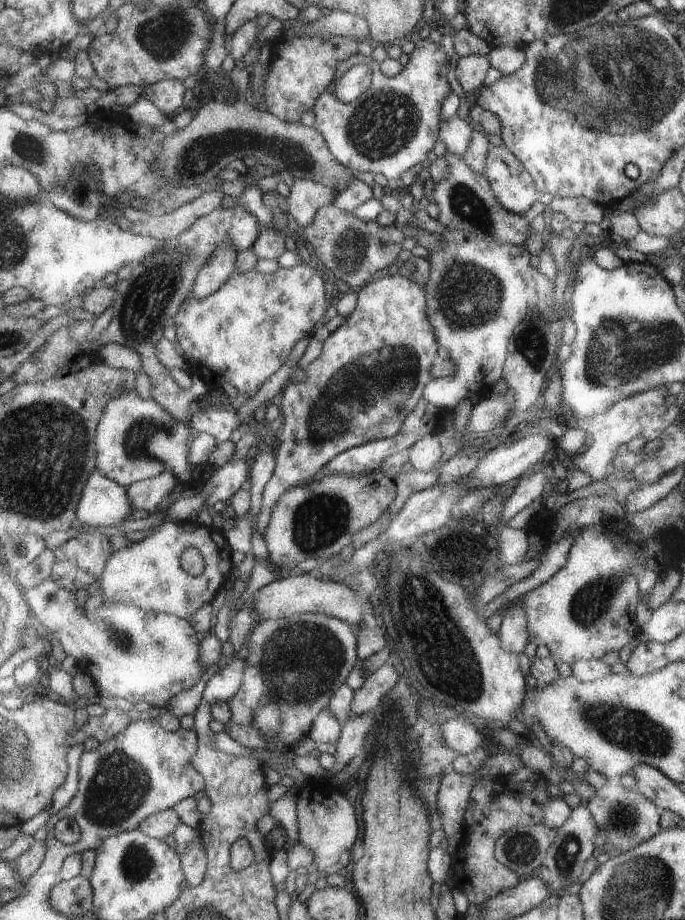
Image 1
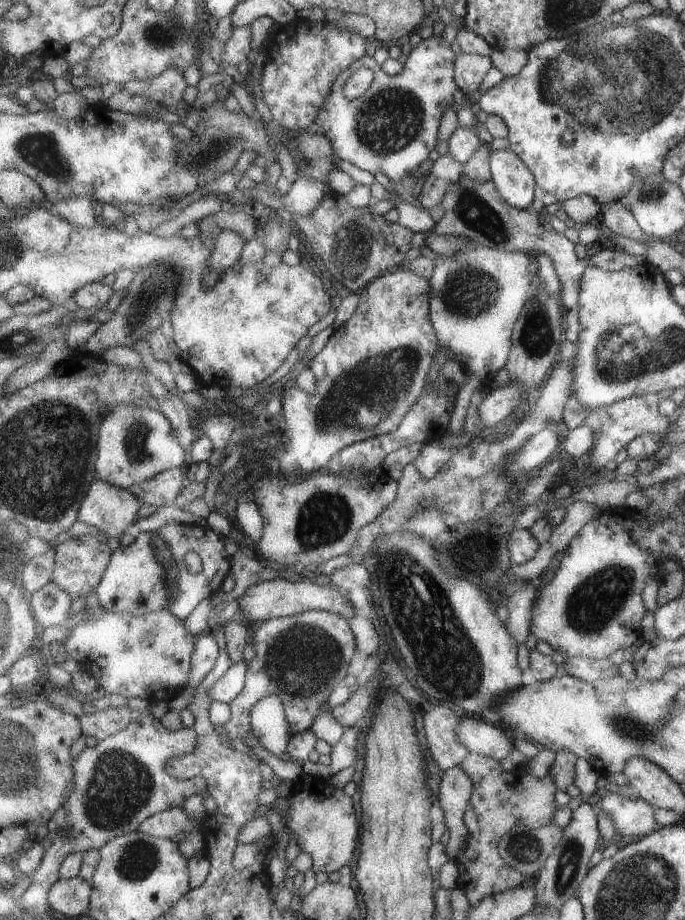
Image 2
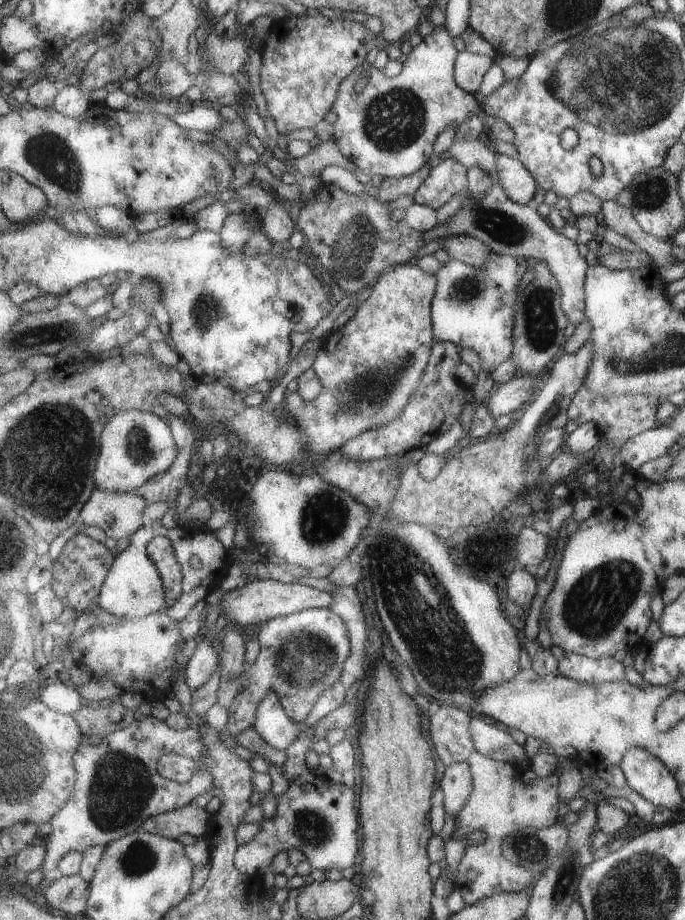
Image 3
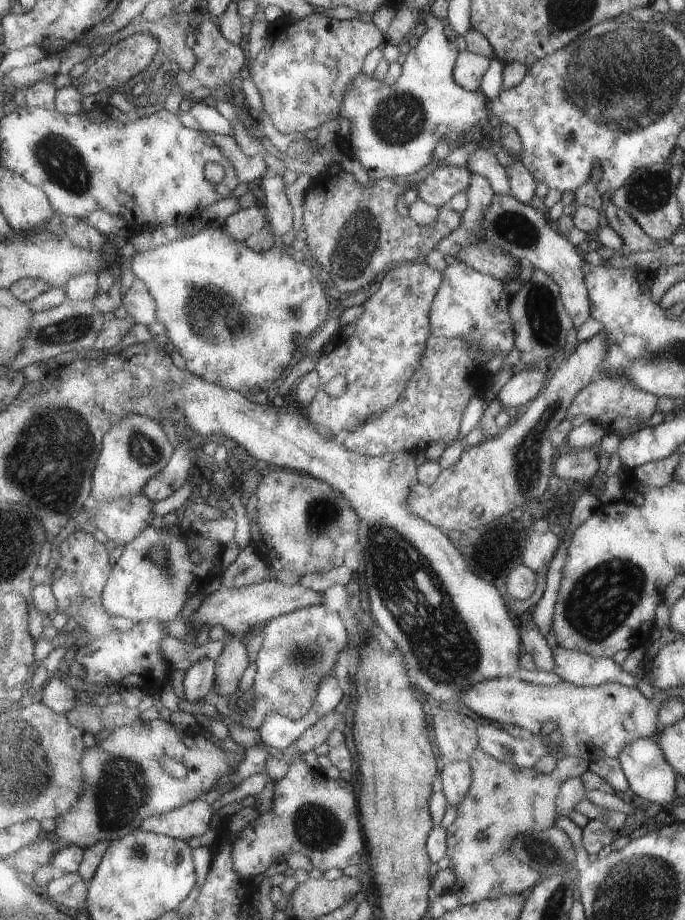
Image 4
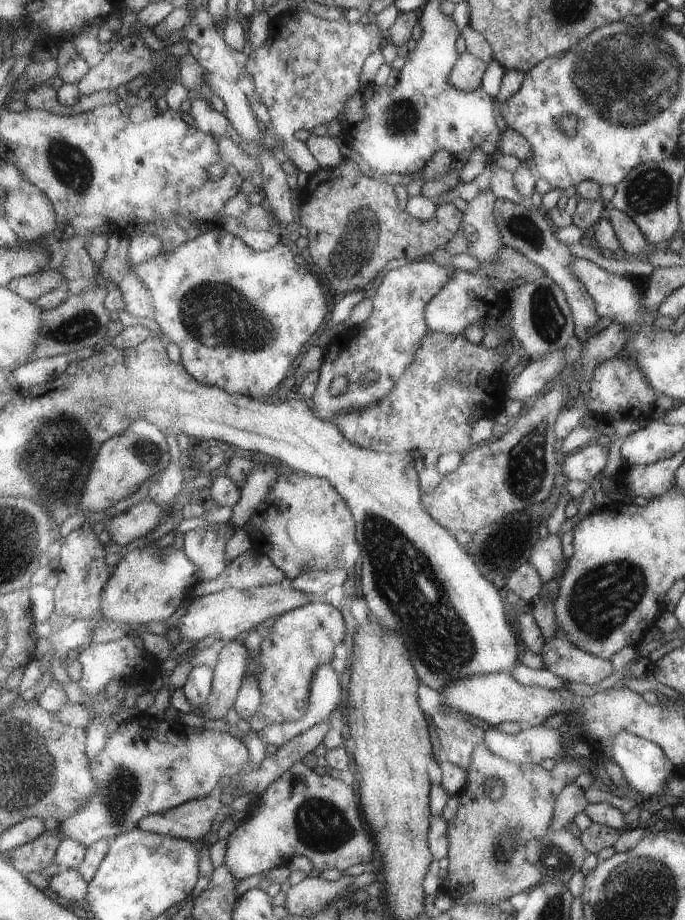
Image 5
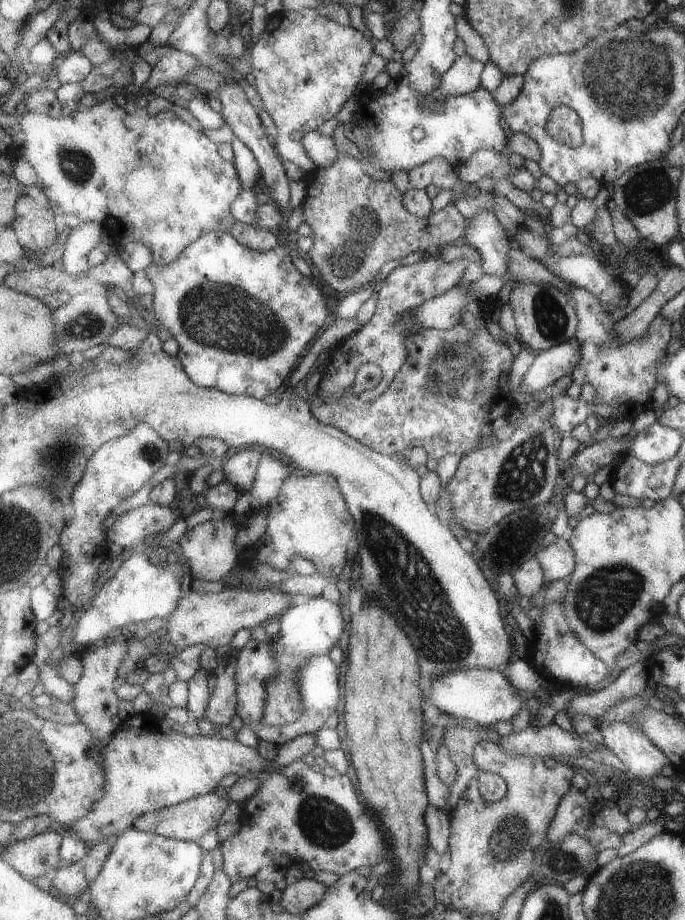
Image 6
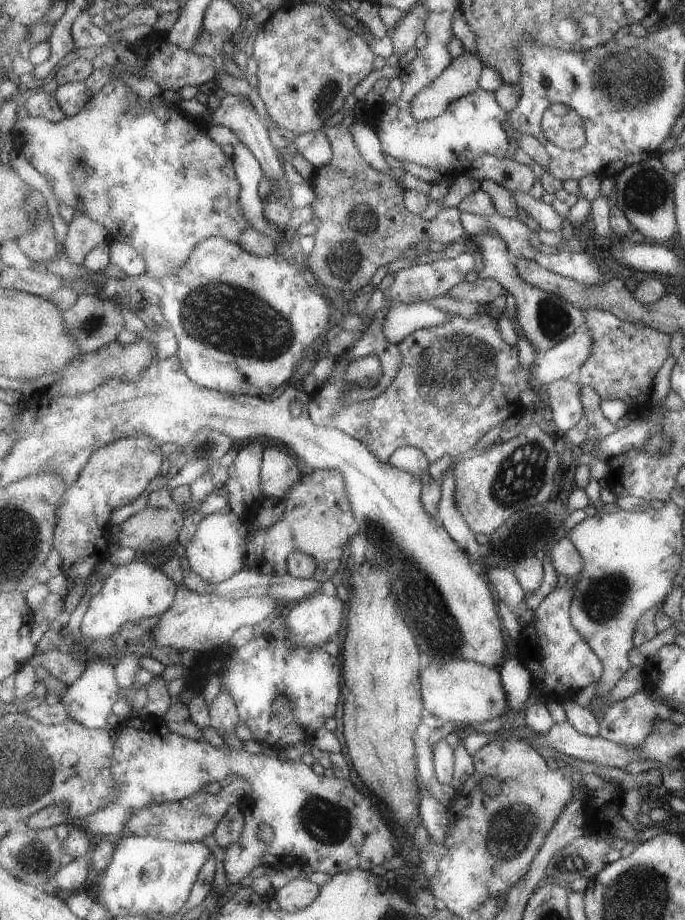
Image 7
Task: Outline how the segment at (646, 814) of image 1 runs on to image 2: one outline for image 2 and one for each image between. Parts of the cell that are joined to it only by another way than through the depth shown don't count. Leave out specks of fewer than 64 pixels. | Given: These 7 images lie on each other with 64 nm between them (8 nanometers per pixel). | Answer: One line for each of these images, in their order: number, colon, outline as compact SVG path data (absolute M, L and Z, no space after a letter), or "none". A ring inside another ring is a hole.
2: M603 794L601 796L601 802L597 804L597 812L599 814L609 814L611 818L613 818L613 822L615 822L615 838L613 838L613 842L617 842L617 840L625 840L625 838L645 838L645 836L649 836L649 834L653 834L655 830L659 830L659 826L657 826L657 822L655 822L655 806L651 804L651 802L647 802L647 800L629 800L629 798L625 798L625 796L619 796L619 794Z

